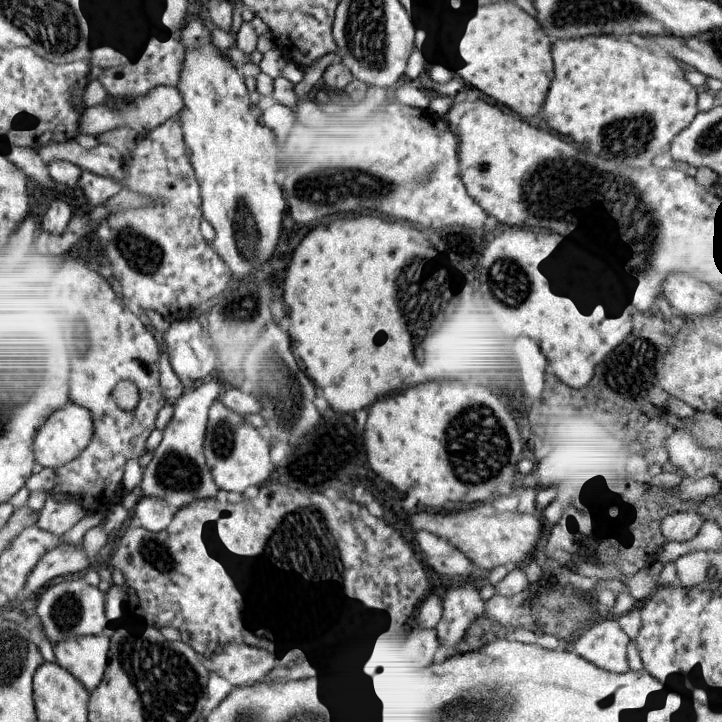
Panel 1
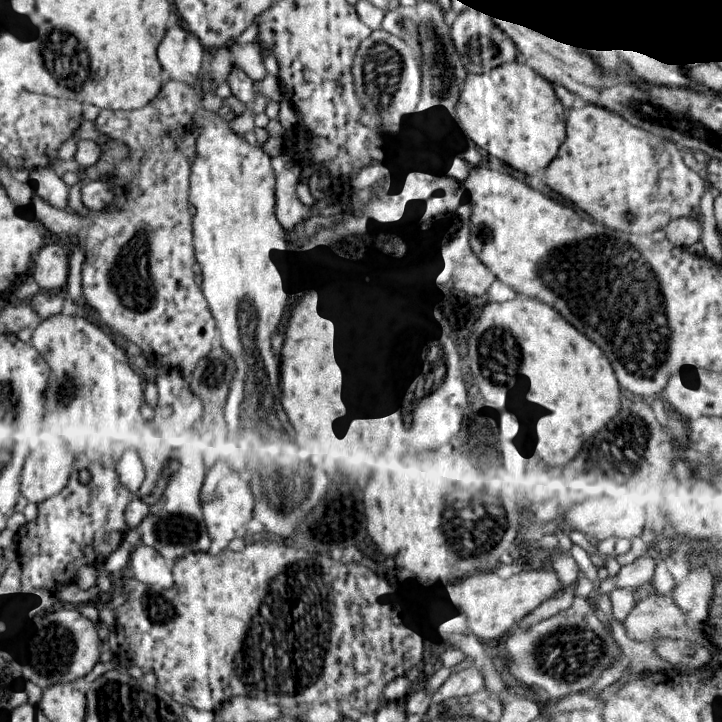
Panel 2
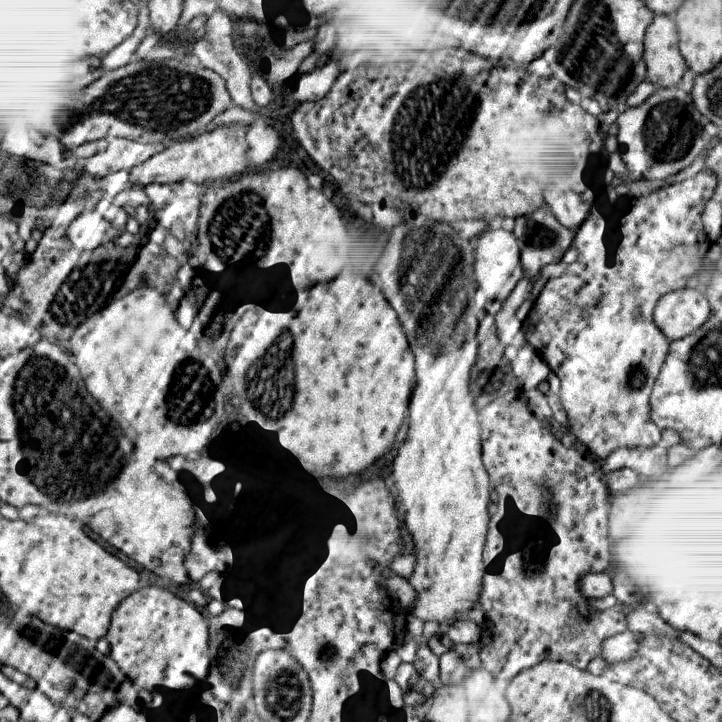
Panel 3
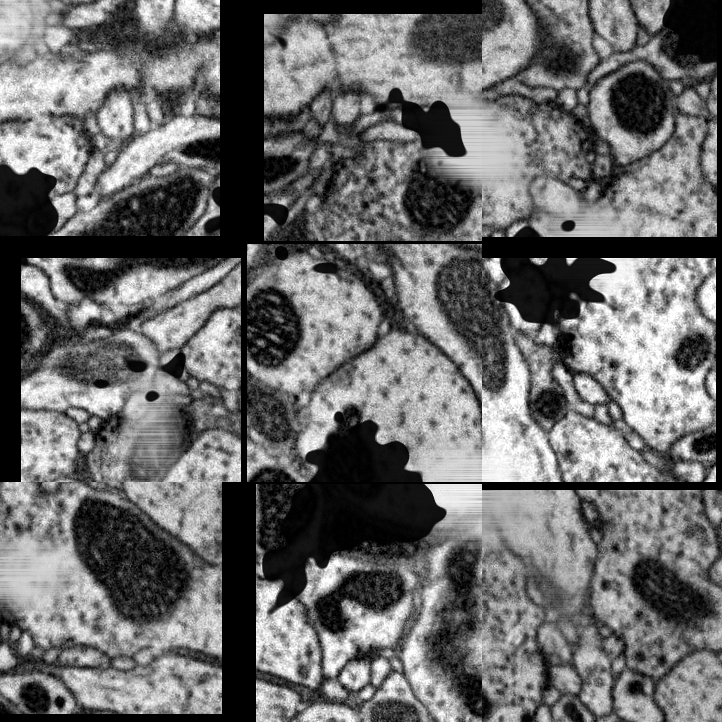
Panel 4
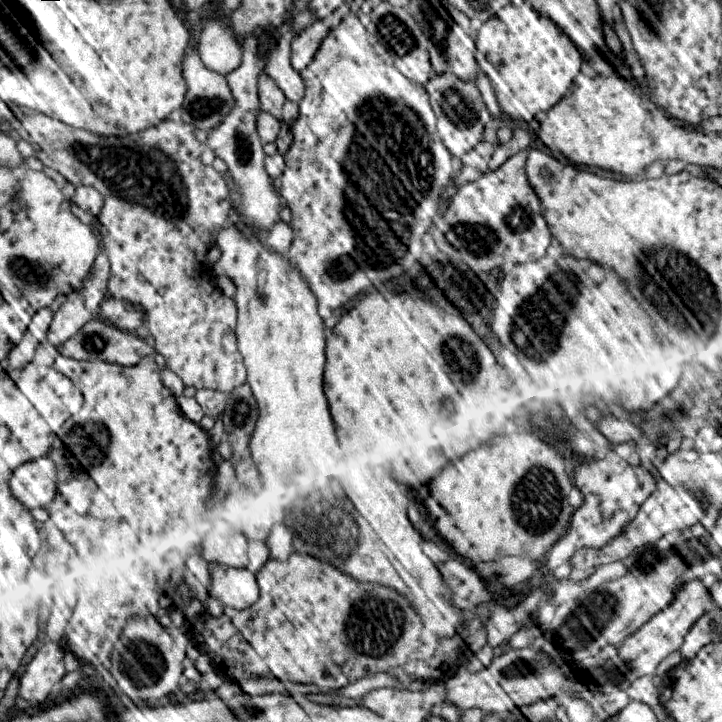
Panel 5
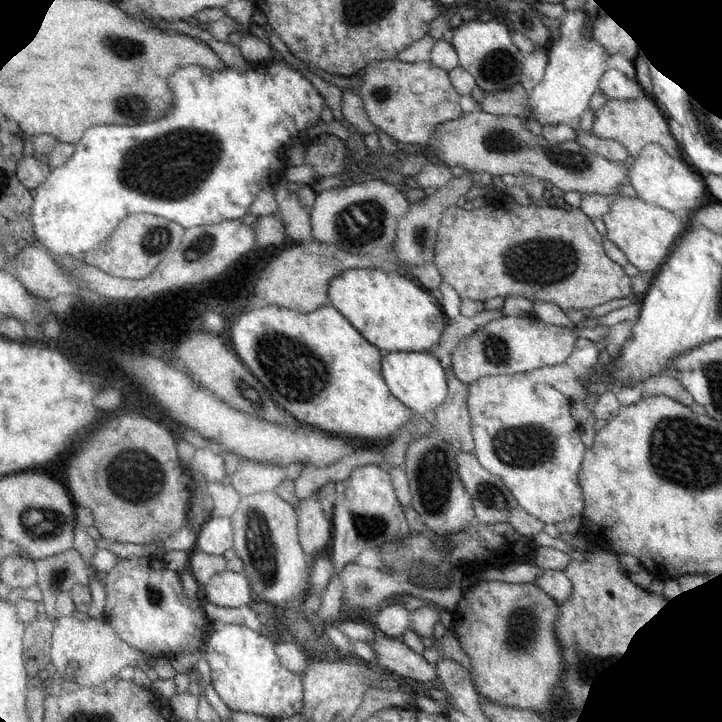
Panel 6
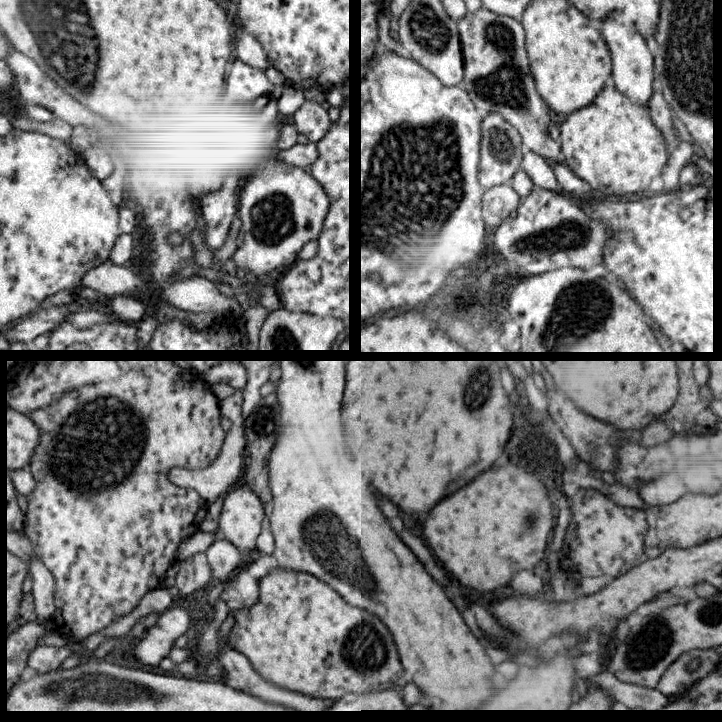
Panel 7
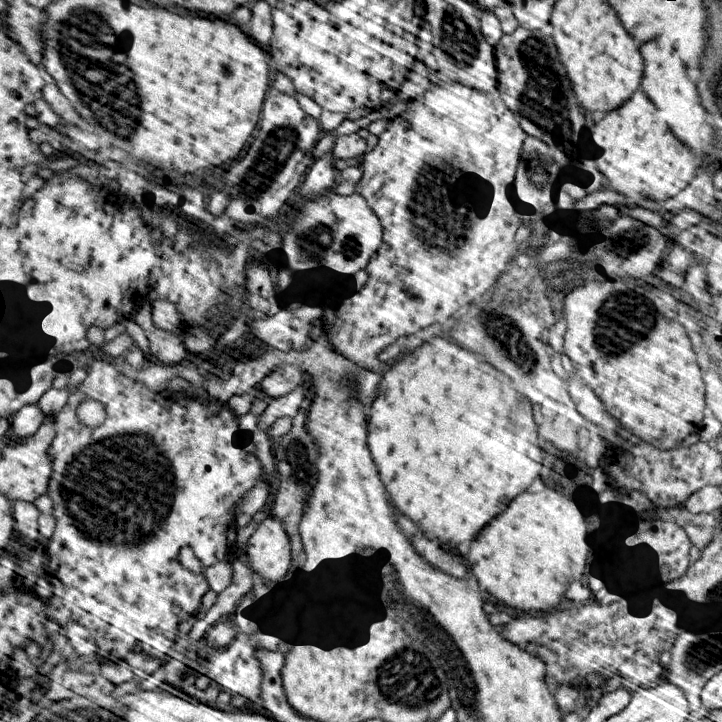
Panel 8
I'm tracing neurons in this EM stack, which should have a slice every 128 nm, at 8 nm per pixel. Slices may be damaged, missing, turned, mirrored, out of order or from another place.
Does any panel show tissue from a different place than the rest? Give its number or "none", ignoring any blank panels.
6

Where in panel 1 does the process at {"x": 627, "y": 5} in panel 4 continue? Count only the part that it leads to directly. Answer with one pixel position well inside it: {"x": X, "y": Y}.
{"x": 85, "y": 658}

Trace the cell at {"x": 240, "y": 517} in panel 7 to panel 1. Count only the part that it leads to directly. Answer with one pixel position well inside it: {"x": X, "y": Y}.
{"x": 237, "y": 457}

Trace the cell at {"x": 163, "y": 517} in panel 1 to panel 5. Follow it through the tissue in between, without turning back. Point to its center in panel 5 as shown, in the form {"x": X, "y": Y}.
{"x": 236, "y": 589}

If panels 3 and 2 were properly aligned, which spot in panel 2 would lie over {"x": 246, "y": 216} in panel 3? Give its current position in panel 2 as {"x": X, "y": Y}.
{"x": 472, "y": 541}

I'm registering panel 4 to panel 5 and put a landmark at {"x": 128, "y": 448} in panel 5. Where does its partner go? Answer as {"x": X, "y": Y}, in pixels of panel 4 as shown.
{"x": 650, "y": 344}

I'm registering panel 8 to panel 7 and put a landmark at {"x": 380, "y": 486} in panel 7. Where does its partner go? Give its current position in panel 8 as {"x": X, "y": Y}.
{"x": 417, "y": 506}

